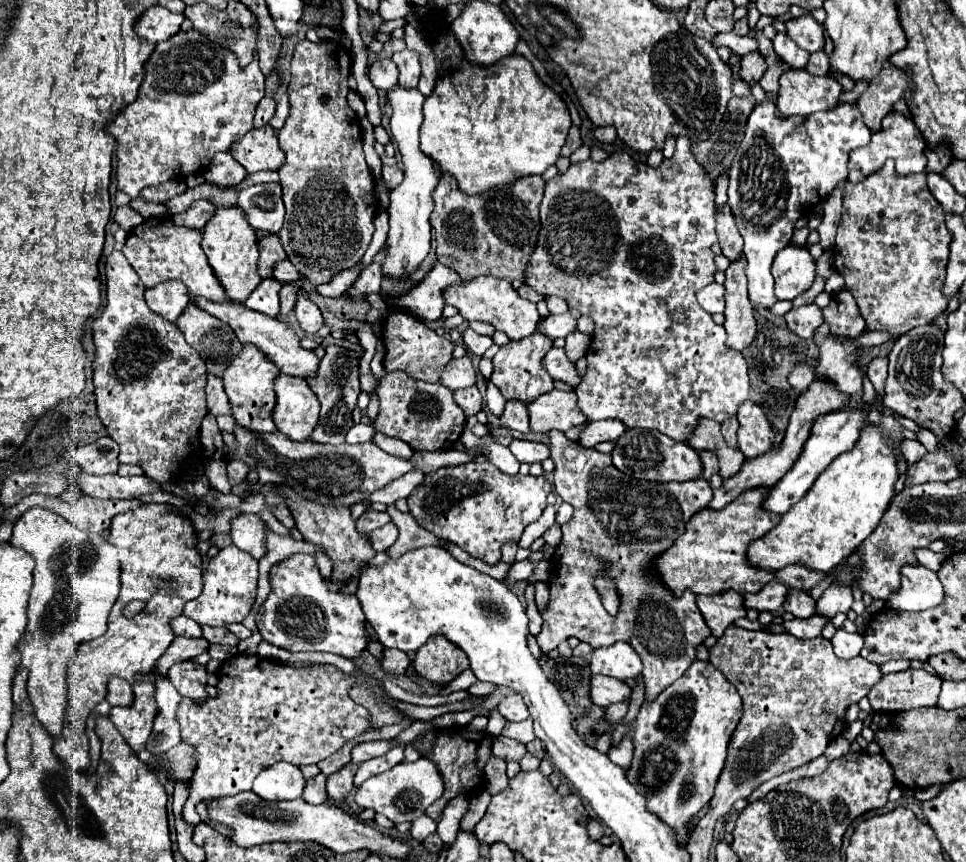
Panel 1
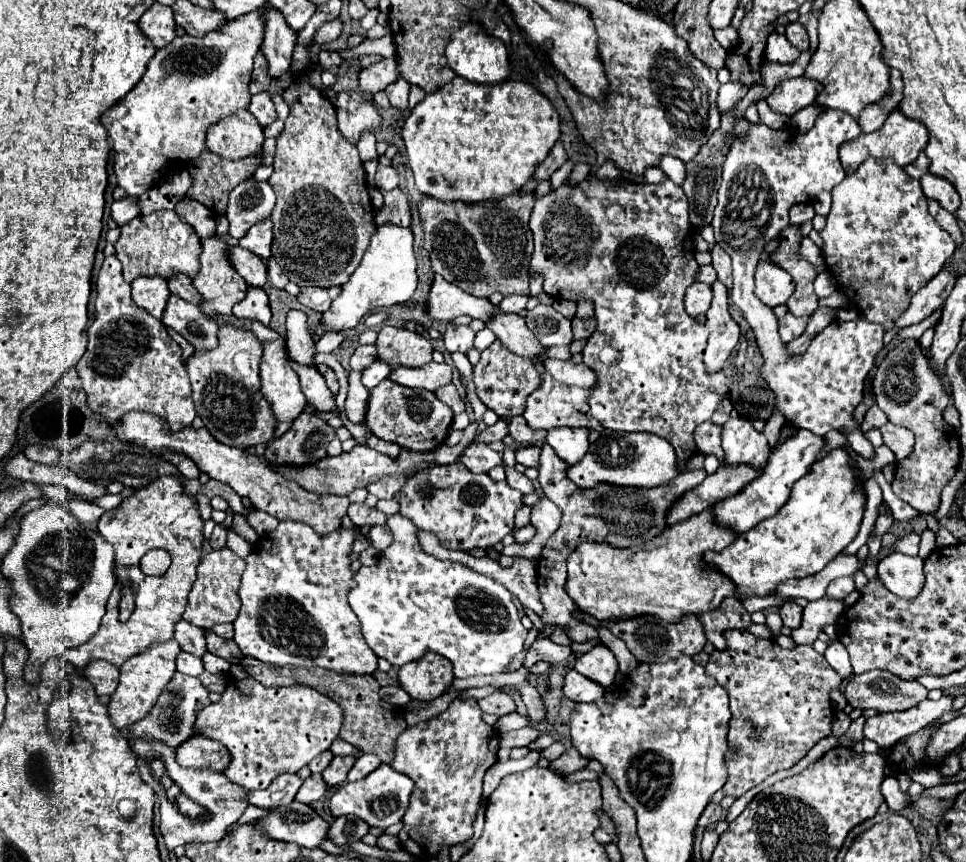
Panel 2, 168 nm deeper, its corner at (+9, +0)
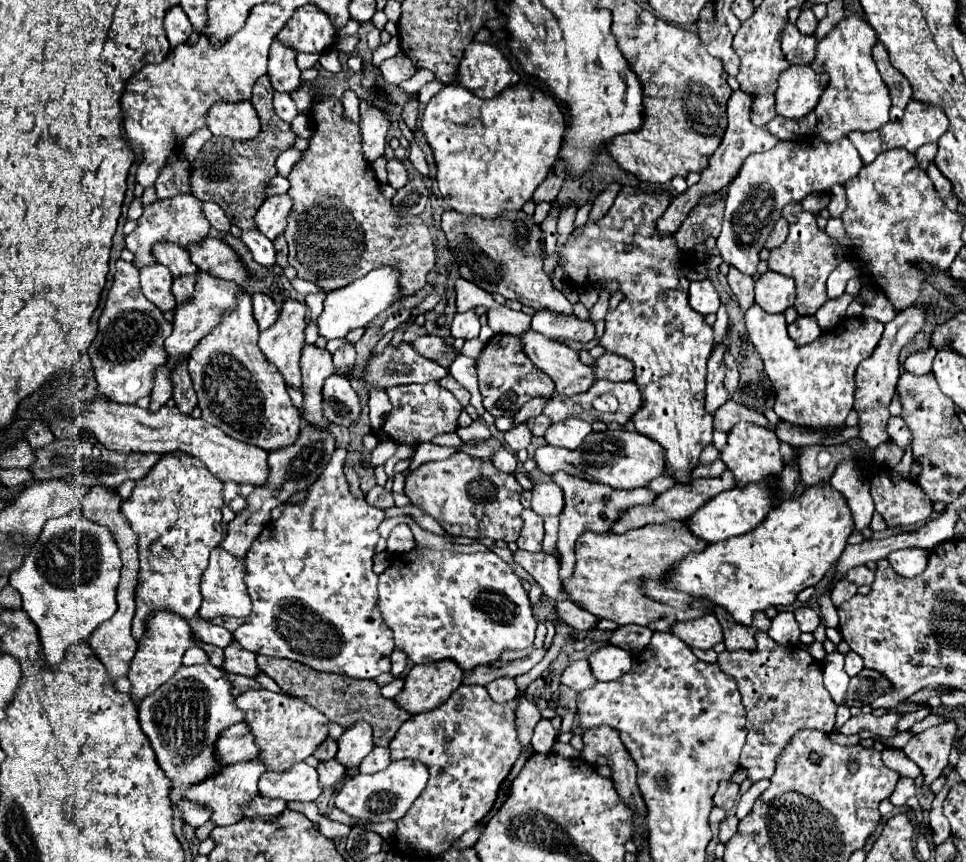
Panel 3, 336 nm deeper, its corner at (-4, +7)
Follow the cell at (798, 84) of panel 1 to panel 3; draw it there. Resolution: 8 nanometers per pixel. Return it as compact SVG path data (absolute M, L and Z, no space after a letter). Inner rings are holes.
M790 65L778 79L776 89L776 113L788 119L800 119L814 111L828 75L812 71L812 67Z

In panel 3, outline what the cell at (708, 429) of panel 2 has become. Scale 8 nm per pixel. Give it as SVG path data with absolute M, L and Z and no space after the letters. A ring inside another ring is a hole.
M732 399L726 401L716 413L714 413L714 429L728 433L736 423L740 421L754 421L758 425L768 425L766 417L758 411L752 411L740 403L734 403Z

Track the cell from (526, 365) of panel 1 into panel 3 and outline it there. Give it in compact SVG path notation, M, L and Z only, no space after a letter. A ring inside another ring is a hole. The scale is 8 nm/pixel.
M494 335L488 341L480 359L476 361L476 369L478 369L480 393L484 397L484 407L494 417L500 417L500 415L512 417L516 411L520 411L524 403L528 403L528 399L554 393L552 379L548 379L548 375L544 375L544 371L540 371L528 359L528 355L522 351L518 337L512 337L512 335Z

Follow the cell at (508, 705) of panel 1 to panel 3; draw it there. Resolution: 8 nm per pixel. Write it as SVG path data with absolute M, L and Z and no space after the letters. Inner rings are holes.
M500 677L500 679L494 679L492 683L486 685L490 697L496 701L496 703L508 703L512 701L516 695L518 695L518 689L516 689L516 683L514 679L510 677Z

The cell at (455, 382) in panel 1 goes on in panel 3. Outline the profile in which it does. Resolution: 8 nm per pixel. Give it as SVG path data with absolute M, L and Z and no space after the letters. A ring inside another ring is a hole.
M400 343L400 347L386 347L386 351L366 363L364 387L408 385L408 383L428 383L446 377L450 371L418 355L410 343Z

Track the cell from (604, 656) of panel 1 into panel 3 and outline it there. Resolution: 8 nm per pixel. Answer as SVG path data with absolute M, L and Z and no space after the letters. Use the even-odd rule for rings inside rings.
M604 645L596 649L590 657L592 673L598 681L616 681L620 679L632 665L630 653L626 653L622 647L616 645Z

